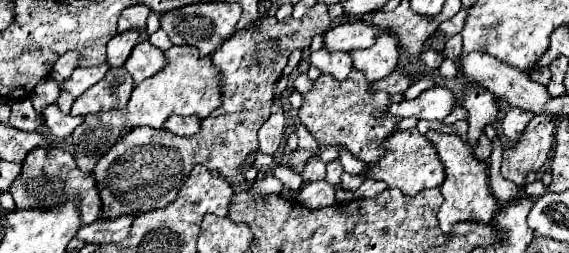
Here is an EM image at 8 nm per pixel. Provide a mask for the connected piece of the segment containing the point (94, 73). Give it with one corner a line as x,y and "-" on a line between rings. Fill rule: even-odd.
102,63
102,65
98,65
98,67
78,67
78,69
74,69
74,73
70,75
70,79
66,79
66,81
62,83
62,91
70,93
70,95
76,99
76,97
80,97
80,95
84,93
84,89
92,87
94,83
98,83
98,81
106,75
108,69
110,69
110,67
108,67
106,63

